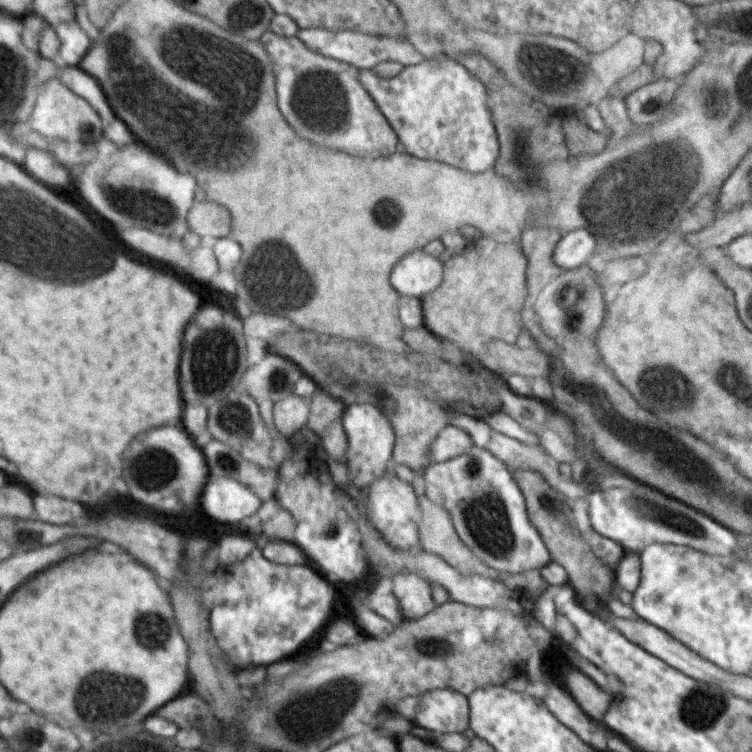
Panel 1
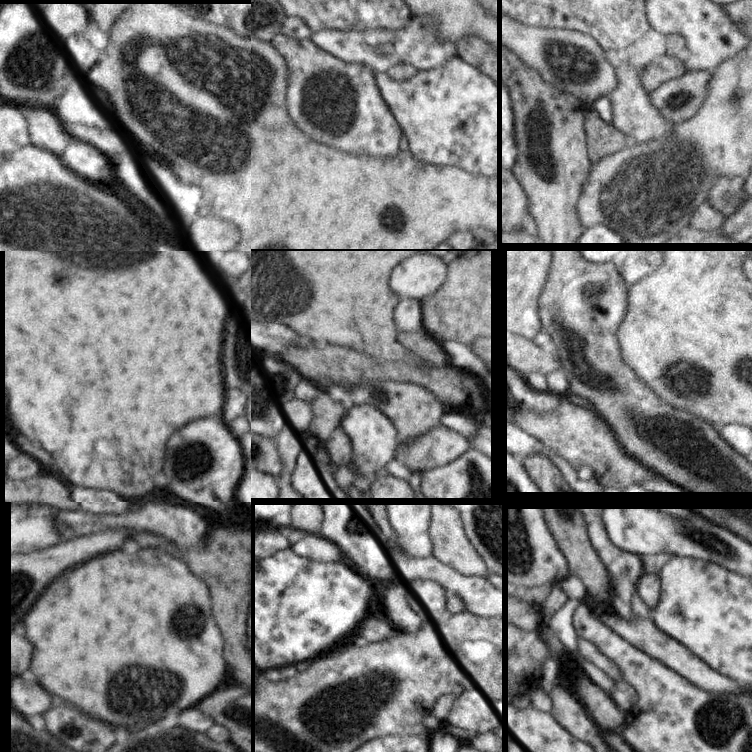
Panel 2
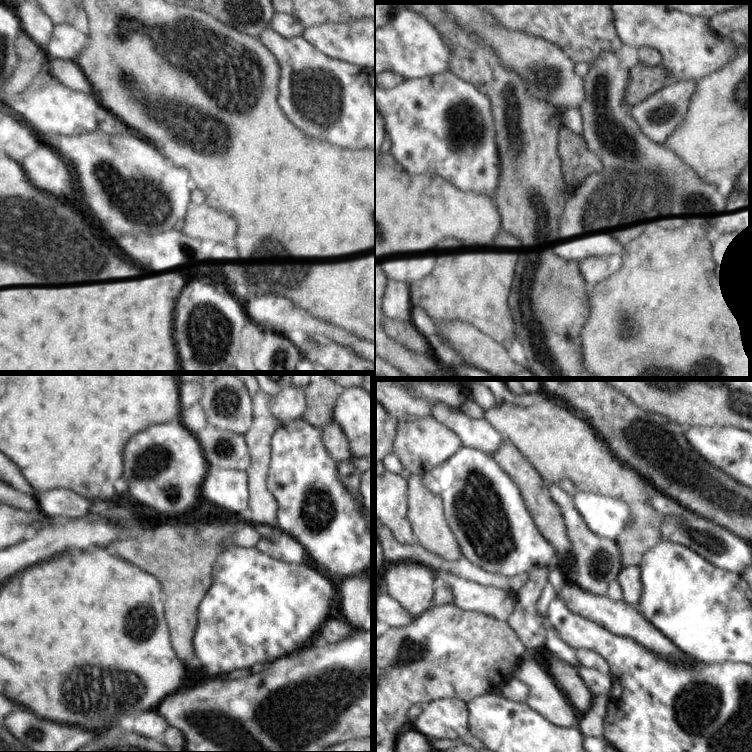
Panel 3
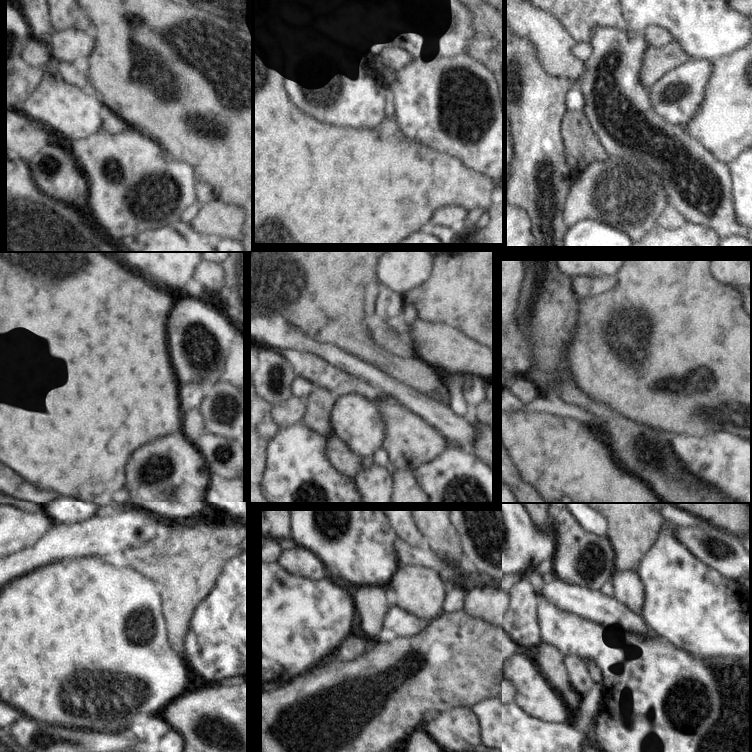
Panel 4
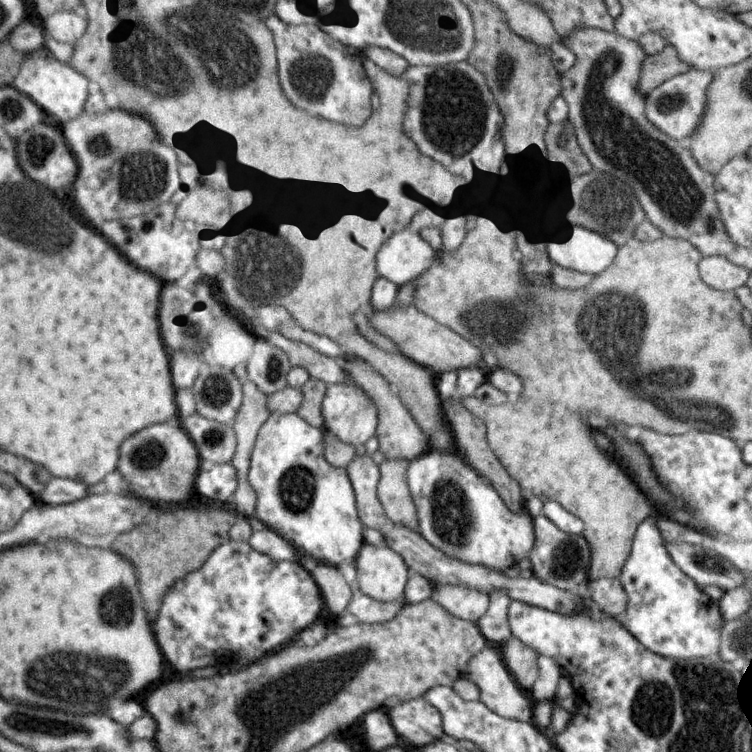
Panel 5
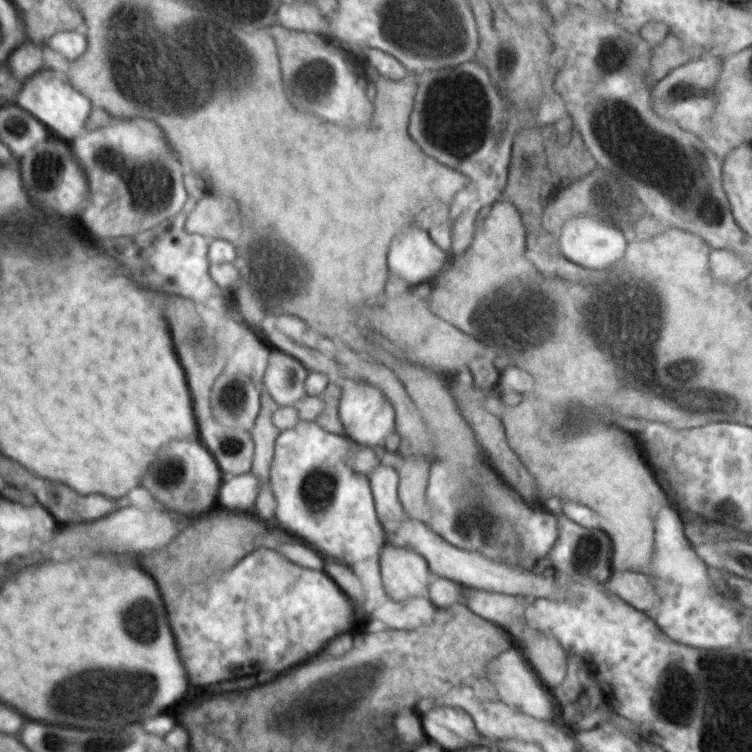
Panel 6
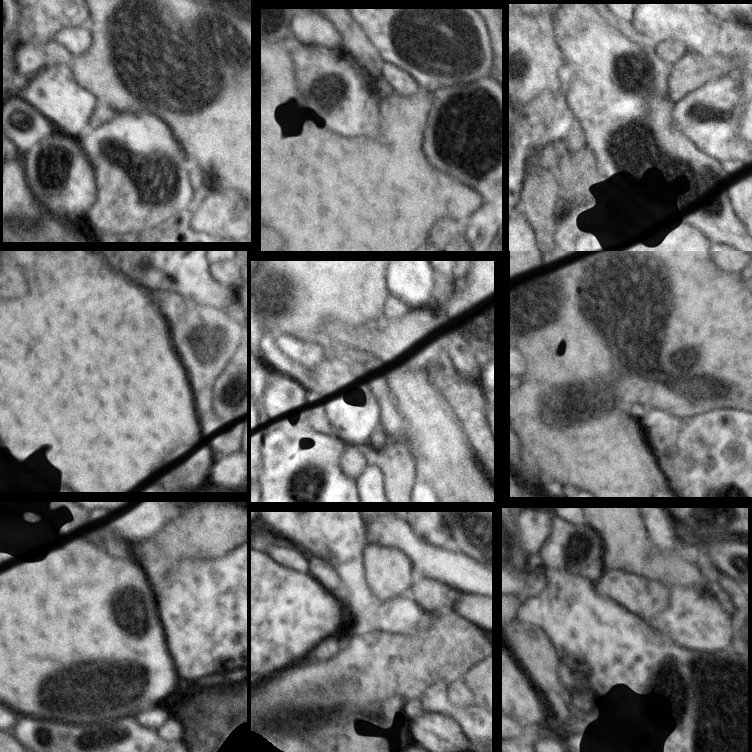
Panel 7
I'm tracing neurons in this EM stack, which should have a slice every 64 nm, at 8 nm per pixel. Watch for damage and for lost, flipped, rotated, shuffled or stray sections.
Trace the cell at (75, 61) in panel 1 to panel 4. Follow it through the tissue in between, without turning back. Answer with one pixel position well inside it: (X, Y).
(70, 46)

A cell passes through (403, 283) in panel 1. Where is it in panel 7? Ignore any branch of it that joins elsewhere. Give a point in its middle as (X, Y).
(410, 277)

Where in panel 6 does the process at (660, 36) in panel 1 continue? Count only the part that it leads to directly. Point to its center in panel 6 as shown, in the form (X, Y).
(721, 29)

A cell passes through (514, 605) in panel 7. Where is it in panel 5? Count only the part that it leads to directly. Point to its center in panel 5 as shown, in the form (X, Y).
(459, 601)

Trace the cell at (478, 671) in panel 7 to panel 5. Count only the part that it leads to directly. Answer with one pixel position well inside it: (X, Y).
(497, 690)

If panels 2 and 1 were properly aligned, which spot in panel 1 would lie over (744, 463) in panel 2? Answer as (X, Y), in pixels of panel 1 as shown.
(722, 467)

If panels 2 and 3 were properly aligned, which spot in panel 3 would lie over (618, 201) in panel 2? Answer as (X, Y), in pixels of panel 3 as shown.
(596, 220)

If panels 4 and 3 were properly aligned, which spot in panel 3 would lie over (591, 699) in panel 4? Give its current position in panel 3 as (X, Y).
(595, 700)

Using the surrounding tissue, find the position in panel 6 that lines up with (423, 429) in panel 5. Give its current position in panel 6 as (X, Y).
(441, 432)

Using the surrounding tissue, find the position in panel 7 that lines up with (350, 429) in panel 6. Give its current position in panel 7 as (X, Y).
(336, 428)

